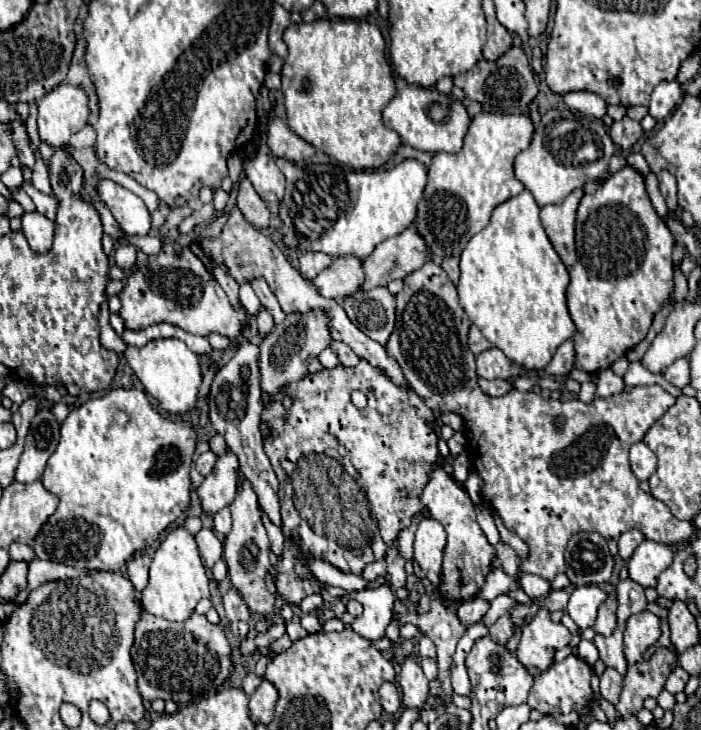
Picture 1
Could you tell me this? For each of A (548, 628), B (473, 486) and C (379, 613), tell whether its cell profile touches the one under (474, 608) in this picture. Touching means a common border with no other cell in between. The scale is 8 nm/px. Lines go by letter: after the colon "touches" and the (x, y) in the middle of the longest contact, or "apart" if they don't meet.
A: apart
B: apart
C: apart

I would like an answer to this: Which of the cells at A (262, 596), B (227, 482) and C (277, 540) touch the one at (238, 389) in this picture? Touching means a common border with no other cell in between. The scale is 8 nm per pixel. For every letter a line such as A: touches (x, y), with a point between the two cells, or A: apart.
A: touches (254, 493)
B: touches (236, 455)
C: touches (270, 520)

